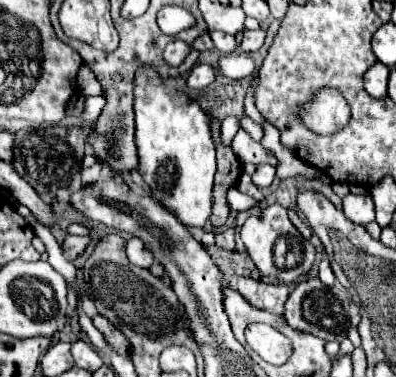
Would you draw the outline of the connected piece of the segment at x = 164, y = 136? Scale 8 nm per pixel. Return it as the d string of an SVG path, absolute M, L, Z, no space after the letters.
M141 68L135 78L135 122L137 122L135 144L139 154L139 174L149 184L151 194L179 222L185 222L185 226L203 228L211 216L211 204L213 204L211 192L216 172L216 148L211 140L209 118L195 100L187 98L187 94L165 88L153 70Z

